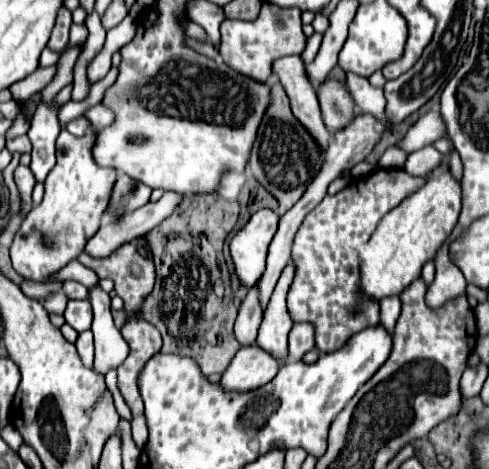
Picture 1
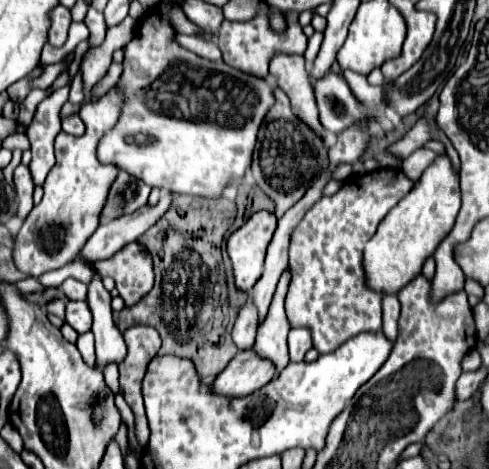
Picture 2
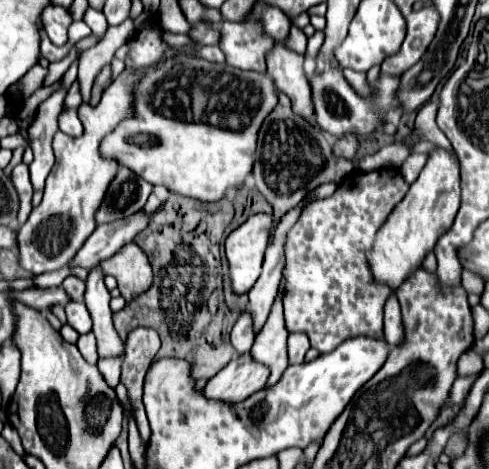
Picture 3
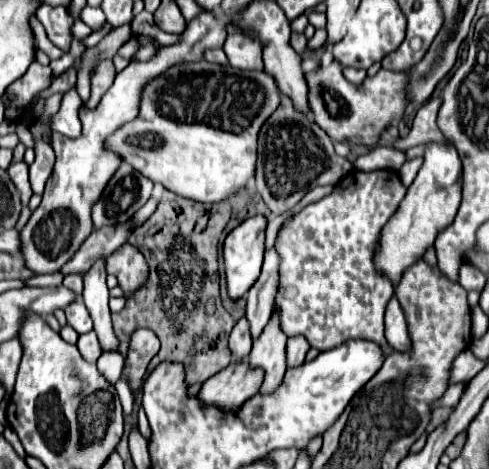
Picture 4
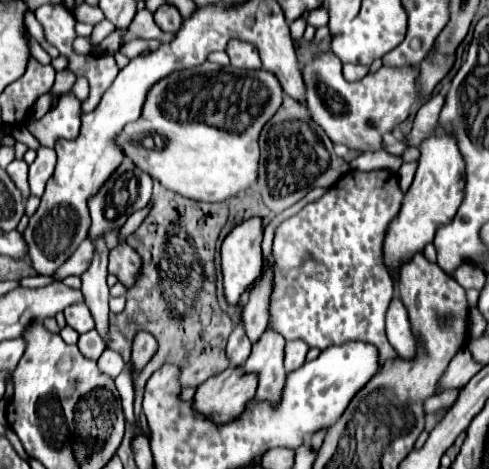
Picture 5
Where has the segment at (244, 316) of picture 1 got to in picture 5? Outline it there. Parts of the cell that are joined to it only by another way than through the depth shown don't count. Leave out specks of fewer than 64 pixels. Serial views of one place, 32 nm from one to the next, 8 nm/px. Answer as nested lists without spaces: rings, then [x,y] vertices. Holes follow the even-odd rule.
[[[240,324],[232,330],[230,338],[228,338],[228,346],[226,346],[226,356],[230,362],[230,368],[240,368],[244,364],[244,360],[250,356],[250,340],[244,336],[244,330],[240,328]]]

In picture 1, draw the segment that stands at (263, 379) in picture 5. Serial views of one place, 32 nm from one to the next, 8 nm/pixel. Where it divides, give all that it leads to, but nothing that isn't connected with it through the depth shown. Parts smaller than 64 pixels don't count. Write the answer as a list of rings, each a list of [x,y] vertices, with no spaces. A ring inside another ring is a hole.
[[[292,262],[284,268],[274,288],[272,300],[264,312],[256,338],[256,346],[274,356],[280,366],[284,366],[288,360],[288,332],[292,328],[292,320],[288,320],[286,310],[286,294],[290,284],[292,284]]]

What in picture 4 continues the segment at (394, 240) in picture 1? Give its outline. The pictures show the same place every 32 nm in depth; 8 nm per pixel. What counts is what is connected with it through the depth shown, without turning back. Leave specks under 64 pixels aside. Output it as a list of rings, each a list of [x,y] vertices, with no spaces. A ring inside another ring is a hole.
[[[450,140],[428,142],[422,160],[424,162],[418,170],[418,176],[408,188],[400,208],[380,234],[380,248],[374,262],[392,280],[392,284],[398,284],[404,270],[424,256],[426,248],[434,244],[440,228],[446,228],[454,220],[462,200],[462,160],[456,146]]]

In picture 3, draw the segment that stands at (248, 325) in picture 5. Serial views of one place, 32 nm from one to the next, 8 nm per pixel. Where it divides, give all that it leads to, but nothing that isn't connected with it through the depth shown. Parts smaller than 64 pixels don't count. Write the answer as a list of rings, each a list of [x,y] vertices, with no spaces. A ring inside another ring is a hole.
[[[300,202],[294,210],[286,212],[282,222],[276,228],[276,238],[274,242],[266,248],[266,258],[262,266],[262,274],[248,292],[248,312],[252,316],[252,326],[254,334],[260,332],[260,328],[266,324],[268,314],[272,310],[272,304],[278,294],[280,286],[280,266],[284,266],[284,256],[280,256],[280,244],[284,244],[284,232],[288,232],[288,226],[296,222],[296,216],[300,216],[304,202]]]

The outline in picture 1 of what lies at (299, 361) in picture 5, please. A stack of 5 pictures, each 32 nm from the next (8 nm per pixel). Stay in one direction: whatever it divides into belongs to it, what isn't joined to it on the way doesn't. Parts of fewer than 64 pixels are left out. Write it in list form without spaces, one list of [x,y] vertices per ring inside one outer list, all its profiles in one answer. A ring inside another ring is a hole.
[[[296,324],[288,336],[288,348],[290,348],[292,360],[302,360],[302,356],[314,348],[312,326],[310,324]]]

